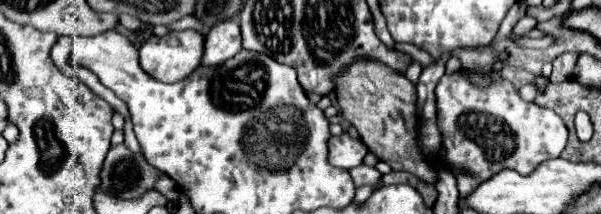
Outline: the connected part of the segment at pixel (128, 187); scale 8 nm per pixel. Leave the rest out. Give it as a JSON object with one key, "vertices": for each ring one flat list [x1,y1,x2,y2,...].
{"vertices":[[119,144,107,152,103,162,101,190,115,198,137,198,155,188,159,174,151,164,139,162,125,144]]}

